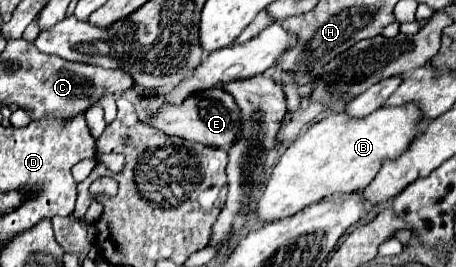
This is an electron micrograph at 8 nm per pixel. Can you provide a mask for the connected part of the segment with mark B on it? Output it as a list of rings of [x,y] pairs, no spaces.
[[[413,103],[381,107],[363,119],[345,117],[343,111],[331,113],[301,133],[281,155],[257,201],[257,219],[273,223],[293,217],[307,205],[331,197],[333,193],[363,191],[381,169],[381,161],[397,159],[423,127],[425,123],[419,123],[419,109]]]

